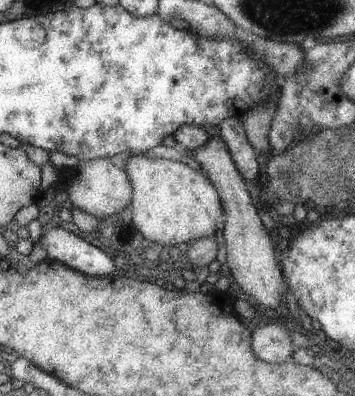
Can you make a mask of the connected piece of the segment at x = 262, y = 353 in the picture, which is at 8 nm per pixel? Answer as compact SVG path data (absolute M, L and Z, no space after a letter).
M277 321L256 328L251 334L251 350L255 358L279 364L287 360L297 347L291 343L291 334Z

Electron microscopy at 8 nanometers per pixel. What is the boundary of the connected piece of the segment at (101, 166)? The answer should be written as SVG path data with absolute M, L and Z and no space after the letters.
M98 158L90 161L79 161L77 176L65 180L63 190L67 192L67 203L70 207L79 208L81 212L101 218L103 216L120 216L129 206L131 200L131 184L123 168L114 165L108 158Z

